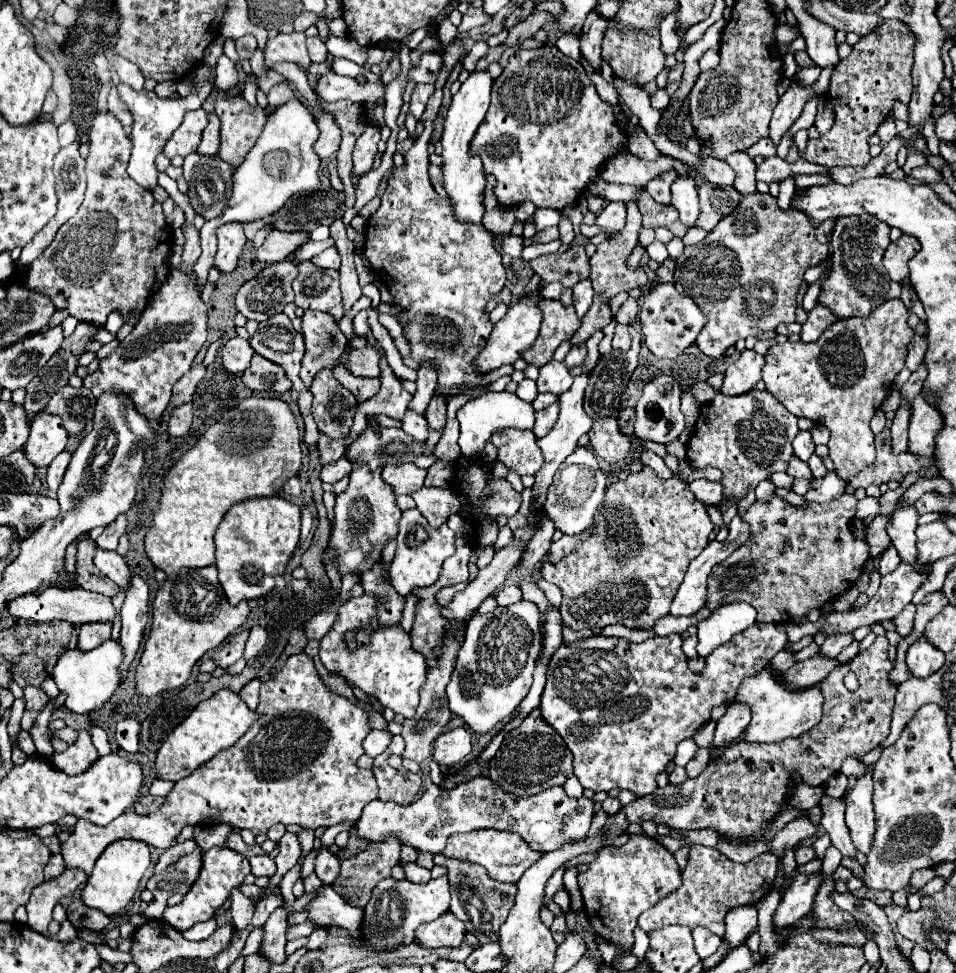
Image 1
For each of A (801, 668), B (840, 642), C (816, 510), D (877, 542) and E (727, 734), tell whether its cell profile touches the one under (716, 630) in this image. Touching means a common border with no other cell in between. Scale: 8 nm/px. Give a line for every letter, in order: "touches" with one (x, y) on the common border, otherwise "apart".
A: apart
B: apart
C: touches (741, 601)
D: apart
E: apart

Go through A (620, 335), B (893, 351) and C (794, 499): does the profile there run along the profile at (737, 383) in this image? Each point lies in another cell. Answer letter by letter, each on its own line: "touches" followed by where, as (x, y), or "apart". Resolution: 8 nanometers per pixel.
A: apart
B: touches (762, 367)
C: apart

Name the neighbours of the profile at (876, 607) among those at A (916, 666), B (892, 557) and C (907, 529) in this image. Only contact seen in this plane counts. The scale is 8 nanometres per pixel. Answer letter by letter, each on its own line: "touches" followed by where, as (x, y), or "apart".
A: apart
B: touches (891, 571)
C: touches (914, 566)

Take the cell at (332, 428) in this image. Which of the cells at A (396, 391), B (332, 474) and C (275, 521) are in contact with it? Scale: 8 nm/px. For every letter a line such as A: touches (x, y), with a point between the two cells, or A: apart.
A: touches (352, 421)
B: apart
C: apart

